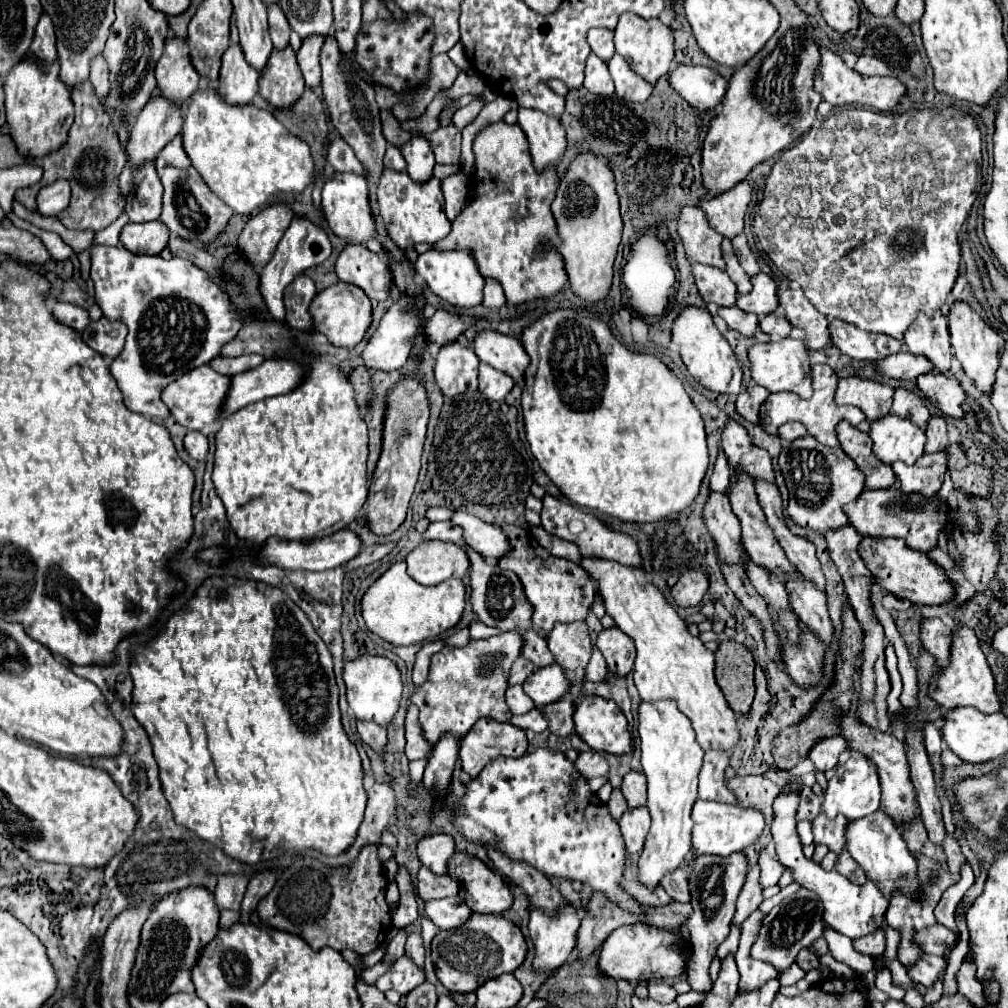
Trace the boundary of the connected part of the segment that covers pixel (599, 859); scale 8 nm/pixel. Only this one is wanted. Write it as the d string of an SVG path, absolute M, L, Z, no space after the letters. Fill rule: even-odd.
M539 747L517 759L497 757L495 761L489 761L483 771L465 785L459 807L453 809L453 827L473 845L493 847L503 855L507 853L509 859L539 869L543 875L587 883L593 891L601 891L609 901L621 905L621 909L645 915L643 905L619 885L627 863L627 849L619 823L613 819L609 807L599 799L599 795L591 791L589 779L577 773L575 763L559 749Z

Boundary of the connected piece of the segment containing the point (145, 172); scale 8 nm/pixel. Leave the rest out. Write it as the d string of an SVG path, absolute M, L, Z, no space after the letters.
M145 163L135 175L135 189L127 199L127 215L133 223L155 221L161 215L163 185L155 173L153 163Z

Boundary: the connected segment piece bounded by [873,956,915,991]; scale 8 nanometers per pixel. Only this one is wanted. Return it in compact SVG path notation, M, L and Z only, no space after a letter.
M877 956L873 958L874 961L883 961L885 965L890 969L892 973L893 984L904 990L914 990L915 982L910 978L906 968L898 961L885 959L883 956Z

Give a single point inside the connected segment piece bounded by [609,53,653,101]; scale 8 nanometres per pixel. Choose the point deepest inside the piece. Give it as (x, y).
(628, 85)

